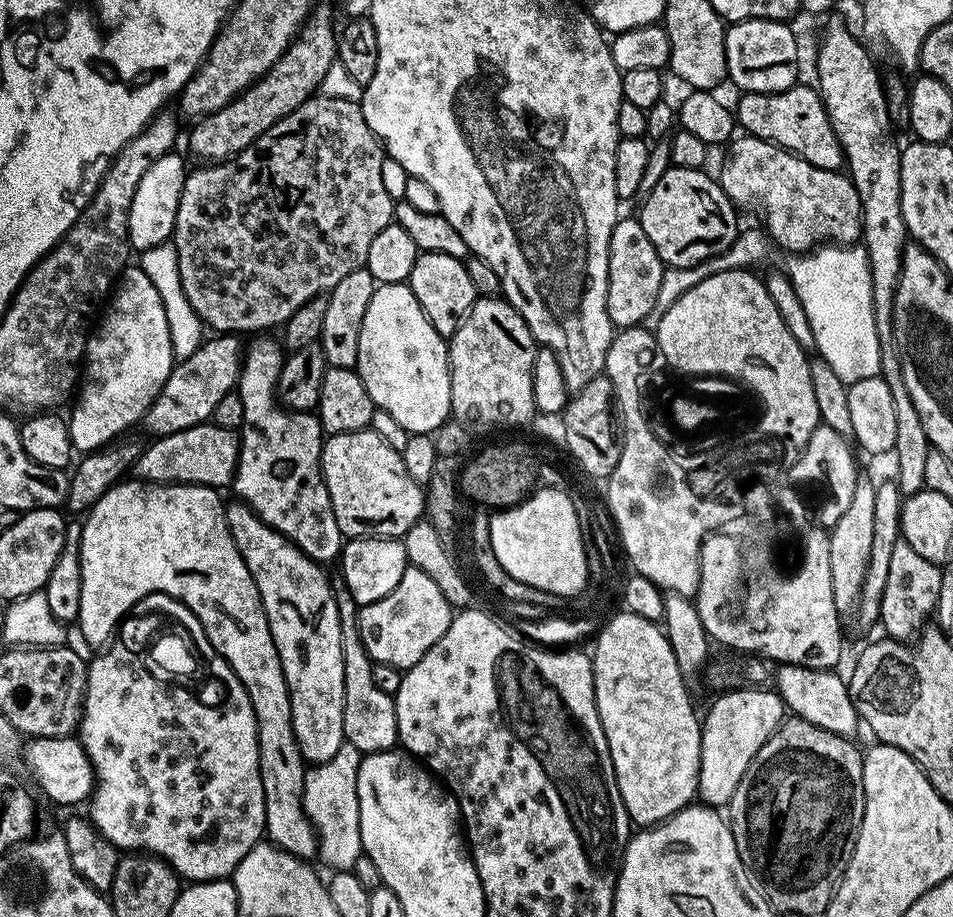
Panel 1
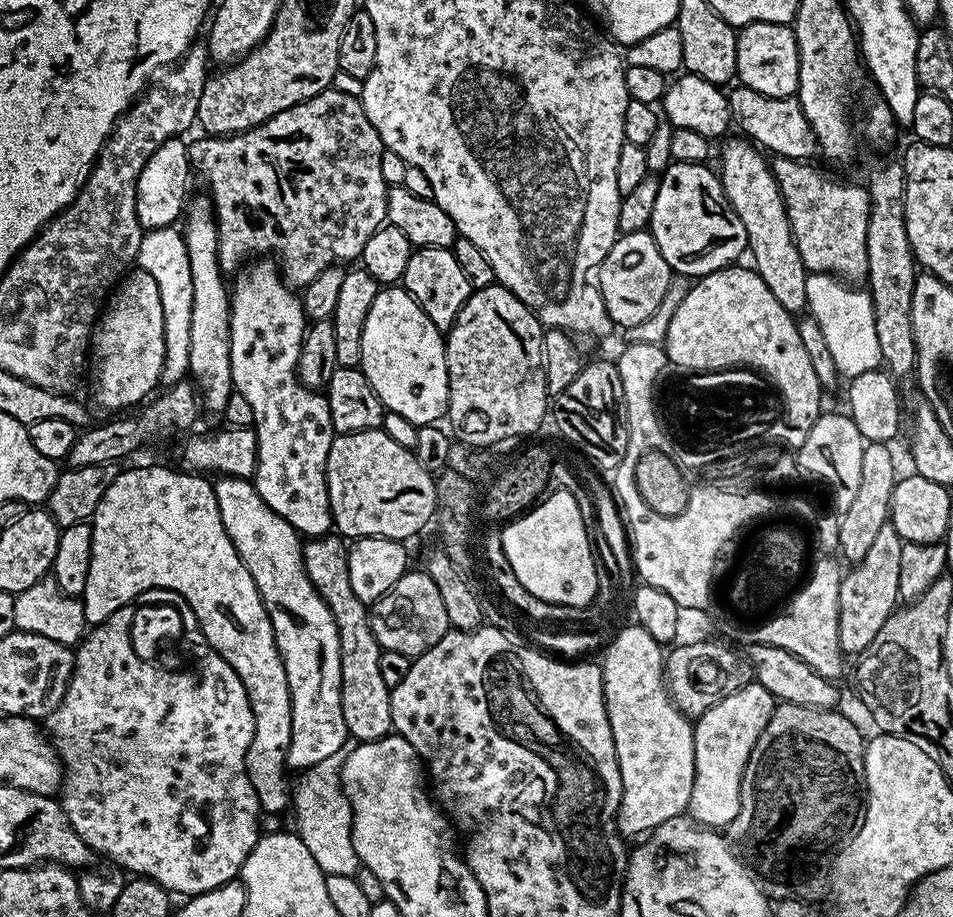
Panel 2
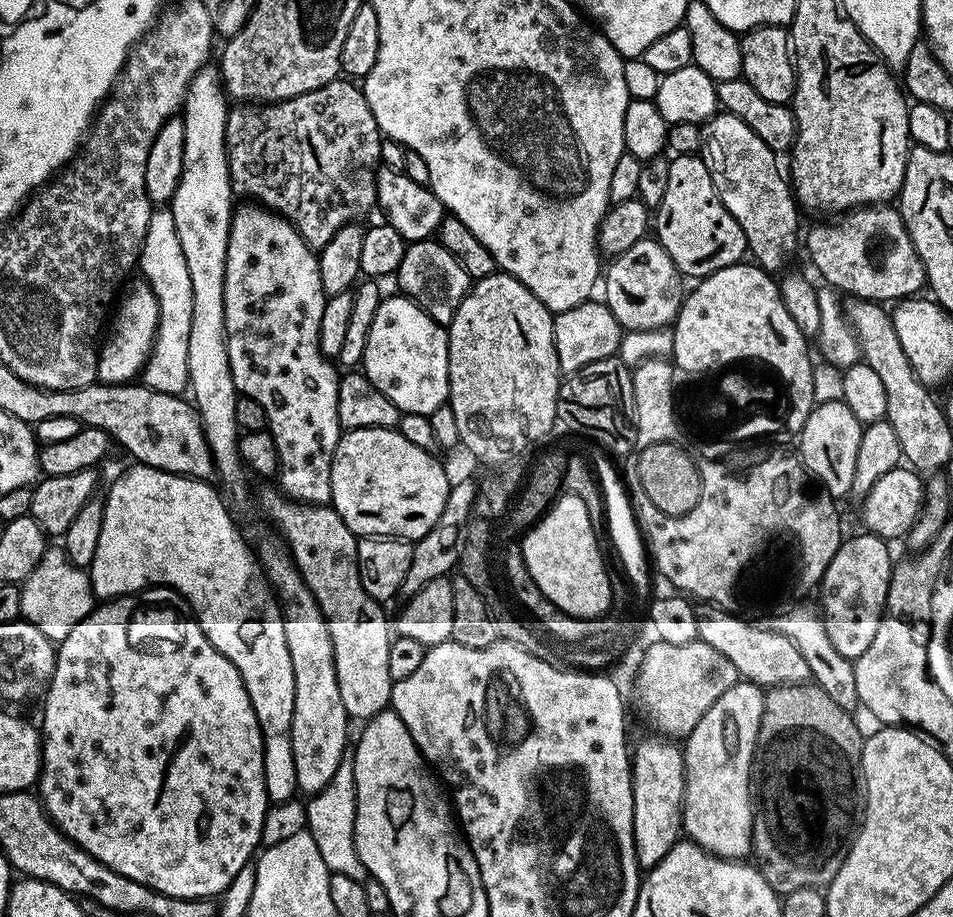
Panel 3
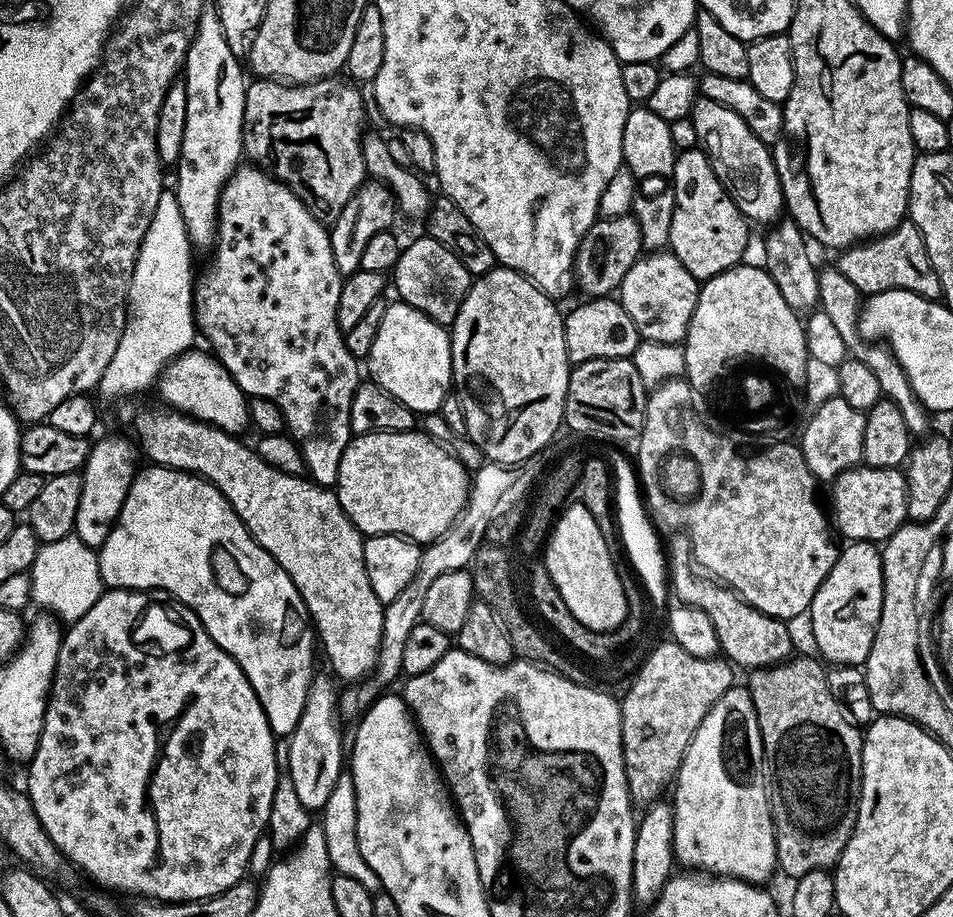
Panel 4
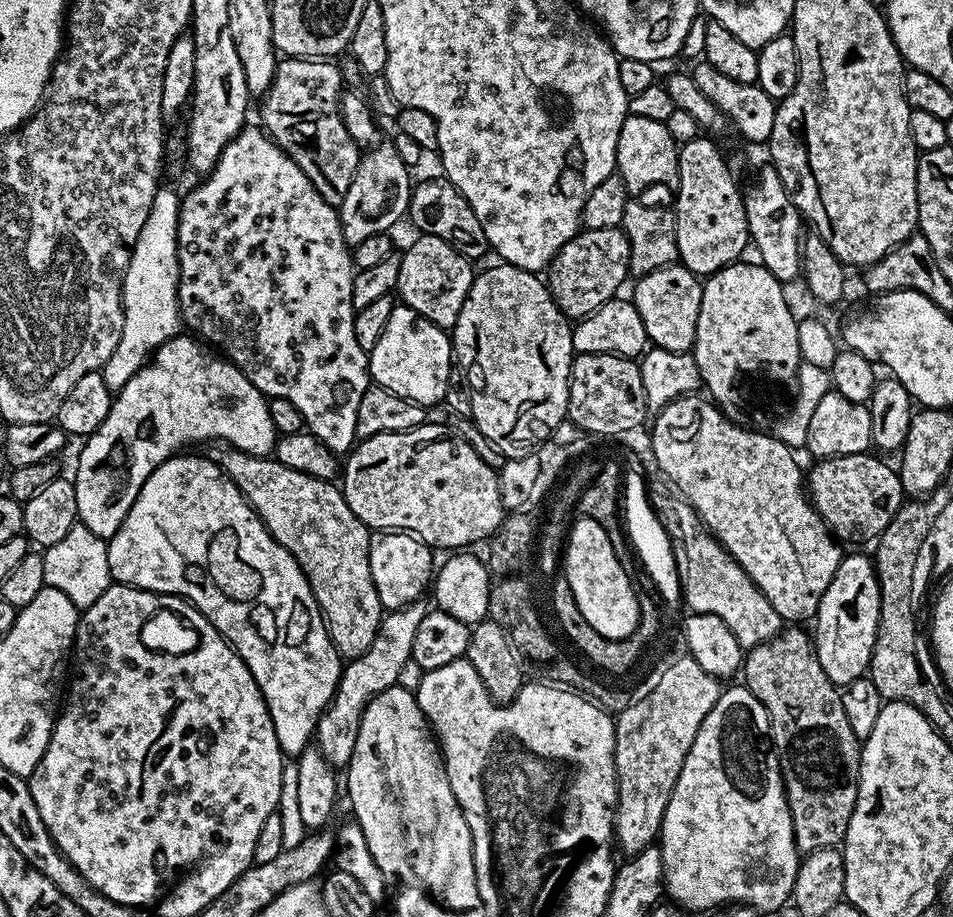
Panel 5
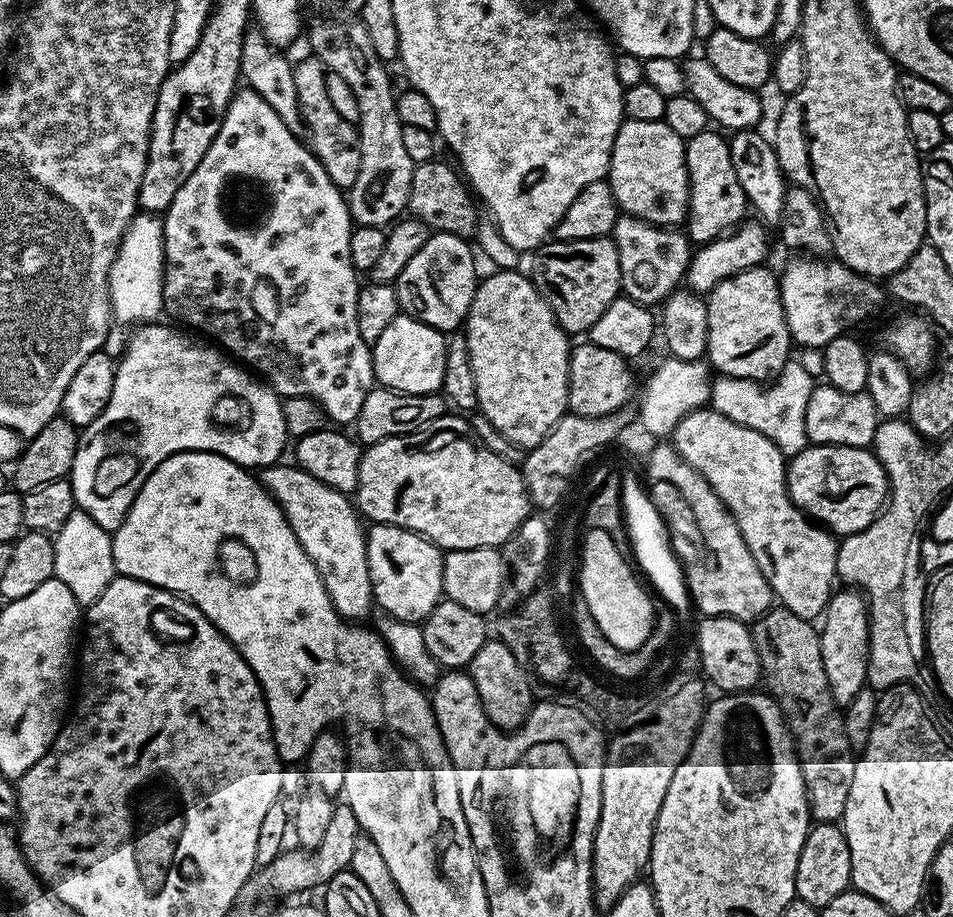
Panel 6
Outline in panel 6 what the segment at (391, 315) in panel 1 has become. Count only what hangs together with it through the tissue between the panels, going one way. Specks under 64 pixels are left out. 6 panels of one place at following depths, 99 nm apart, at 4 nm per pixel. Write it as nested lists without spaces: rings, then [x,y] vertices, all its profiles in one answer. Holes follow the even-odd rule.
[[[401,314],[386,326],[378,342],[371,345],[372,375],[377,385],[391,388],[397,394],[430,394],[444,386],[448,346],[445,333],[413,316]]]

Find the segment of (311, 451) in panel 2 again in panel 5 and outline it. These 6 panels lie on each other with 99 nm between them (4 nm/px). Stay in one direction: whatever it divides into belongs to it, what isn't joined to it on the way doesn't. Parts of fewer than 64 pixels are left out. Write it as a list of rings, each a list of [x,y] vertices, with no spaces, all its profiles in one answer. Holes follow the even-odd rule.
[[[245,126],[222,150],[218,162],[212,171],[203,177],[204,180],[192,193],[180,201],[180,221],[177,226],[177,254],[179,283],[179,314],[185,325],[193,328],[197,337],[203,338],[213,349],[219,350],[227,359],[258,386],[258,390],[271,398],[286,398],[286,402],[294,402],[298,414],[302,414],[304,428],[312,433],[318,442],[322,442],[331,452],[344,454],[357,443],[356,423],[358,422],[358,402],[362,402],[362,394],[366,394],[370,377],[368,375],[368,353],[358,346],[358,338],[354,338],[354,322],[356,309],[352,306],[352,278],[354,265],[350,245],[345,242],[340,224],[340,213],[333,205],[318,194],[318,190],[302,174],[302,170],[264,131],[263,127]]]

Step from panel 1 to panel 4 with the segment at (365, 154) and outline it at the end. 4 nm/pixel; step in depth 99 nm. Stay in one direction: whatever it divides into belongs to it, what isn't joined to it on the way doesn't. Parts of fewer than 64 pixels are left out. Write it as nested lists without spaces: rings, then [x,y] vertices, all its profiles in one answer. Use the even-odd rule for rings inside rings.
[[[256,78],[244,89],[243,155],[247,159],[249,156],[253,165],[267,166],[271,175],[281,180],[321,222],[335,218],[366,182],[360,141],[366,131],[364,100],[355,83],[340,79],[316,80],[312,84],[290,84]]]

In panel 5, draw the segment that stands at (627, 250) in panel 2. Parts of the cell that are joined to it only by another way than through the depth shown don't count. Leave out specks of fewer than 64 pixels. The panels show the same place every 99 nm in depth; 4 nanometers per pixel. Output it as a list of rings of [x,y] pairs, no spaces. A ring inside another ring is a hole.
[[[677,262],[639,277],[635,283],[630,299],[638,314],[642,314],[642,326],[646,326],[649,341],[662,350],[691,352],[698,330],[698,310],[702,306],[701,277]]]

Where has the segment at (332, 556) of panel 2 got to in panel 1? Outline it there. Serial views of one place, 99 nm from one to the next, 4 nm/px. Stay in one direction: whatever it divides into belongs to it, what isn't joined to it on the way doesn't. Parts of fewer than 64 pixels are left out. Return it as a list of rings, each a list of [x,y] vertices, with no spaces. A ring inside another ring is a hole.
[[[343,586],[337,587],[335,589],[336,594],[336,605],[338,606],[338,614],[340,615],[340,633],[342,634],[342,674],[344,675],[344,738],[347,743],[352,744],[359,750],[362,754],[367,754],[370,752],[391,752],[397,747],[398,744],[398,722],[396,721],[396,702],[395,699],[386,694],[382,694],[382,690],[378,690],[378,686],[374,686],[374,670],[372,669],[374,661],[369,658],[366,646],[362,642],[360,637],[360,627],[356,621],[358,615],[358,606],[354,602],[354,598],[350,594],[350,590]]]

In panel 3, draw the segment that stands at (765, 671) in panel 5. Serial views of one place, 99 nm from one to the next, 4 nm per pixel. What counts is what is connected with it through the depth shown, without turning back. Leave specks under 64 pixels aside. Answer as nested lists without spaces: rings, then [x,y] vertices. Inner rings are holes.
[[[815,683],[790,684],[779,688],[769,688],[764,692],[764,709],[760,715],[760,729],[756,739],[756,759],[754,761],[754,815],[752,817],[752,850],[755,867],[770,882],[777,894],[787,894],[803,888],[823,889],[838,874],[846,854],[860,833],[864,822],[864,773],[860,770],[865,737],[860,736],[860,728],[855,724],[853,713],[842,710],[826,690]]]

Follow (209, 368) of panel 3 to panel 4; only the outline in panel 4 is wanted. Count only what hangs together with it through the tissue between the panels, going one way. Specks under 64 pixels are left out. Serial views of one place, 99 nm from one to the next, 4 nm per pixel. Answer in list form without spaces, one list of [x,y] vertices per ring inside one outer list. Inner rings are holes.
[[[204,7],[182,69],[186,90],[186,134],[182,134],[182,150],[174,168],[178,207],[186,222],[188,238],[197,249],[213,247],[220,195],[241,163],[244,151],[246,79],[245,69],[242,64],[240,69],[236,60],[239,60],[237,53],[230,50],[230,42],[226,42],[226,34],[222,34],[222,22],[215,7]]]

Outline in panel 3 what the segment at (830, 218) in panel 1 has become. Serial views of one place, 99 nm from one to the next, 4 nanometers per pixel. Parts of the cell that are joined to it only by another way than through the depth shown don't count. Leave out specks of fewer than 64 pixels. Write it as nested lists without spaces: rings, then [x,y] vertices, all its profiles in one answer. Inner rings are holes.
[[[861,206],[851,209],[833,224],[807,229],[808,256],[829,289],[857,300],[899,302],[925,291],[928,275],[914,250],[914,242],[899,211],[892,206]]]

